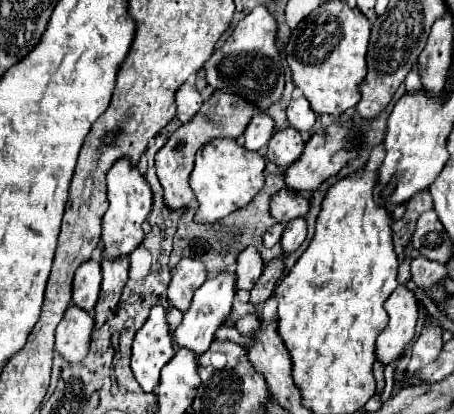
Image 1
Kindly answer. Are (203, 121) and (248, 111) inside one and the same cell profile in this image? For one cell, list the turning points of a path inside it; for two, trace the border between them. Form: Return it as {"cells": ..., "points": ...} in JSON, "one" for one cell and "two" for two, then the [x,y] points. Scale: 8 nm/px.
{"cells":"one","points":[[224,121]]}

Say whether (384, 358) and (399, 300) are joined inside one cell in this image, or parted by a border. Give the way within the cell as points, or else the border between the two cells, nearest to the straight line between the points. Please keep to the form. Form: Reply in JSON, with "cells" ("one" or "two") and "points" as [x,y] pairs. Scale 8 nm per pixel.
{"cells":"one","points":[[393,350]]}

